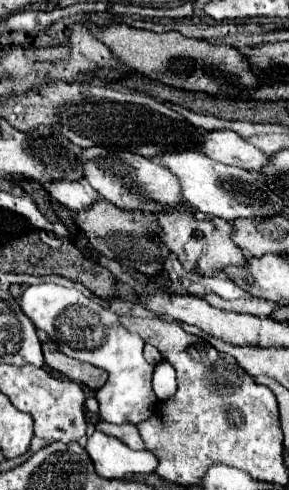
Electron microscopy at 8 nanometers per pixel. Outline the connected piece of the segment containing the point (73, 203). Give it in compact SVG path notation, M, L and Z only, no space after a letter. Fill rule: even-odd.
M54 181L54 183L46 185L46 189L52 199L60 201L62 205L66 205L72 211L88 209L94 203L94 199L86 193L86 189L80 181Z

